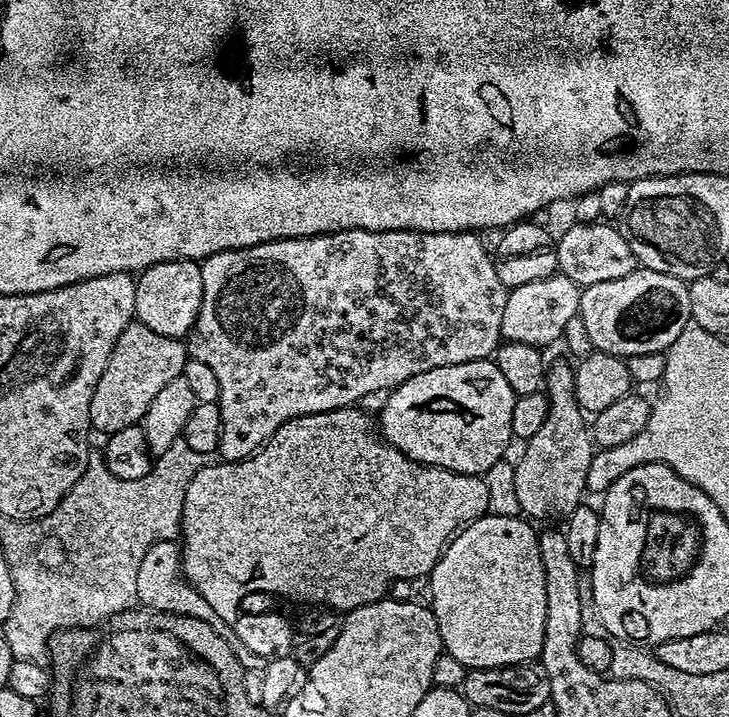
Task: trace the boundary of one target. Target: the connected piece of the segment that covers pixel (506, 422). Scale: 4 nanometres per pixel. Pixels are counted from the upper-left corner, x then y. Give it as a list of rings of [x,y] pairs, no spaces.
[[[491,359],[462,362],[414,374],[387,393],[388,401],[378,415],[380,435],[414,462],[435,468],[448,468],[467,476],[484,476],[504,456],[508,443],[513,443],[510,418],[514,418],[516,392],[502,378],[502,370]]]

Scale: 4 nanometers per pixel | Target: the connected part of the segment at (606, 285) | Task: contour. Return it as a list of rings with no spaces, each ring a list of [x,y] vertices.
[[[637,267],[626,278],[598,282],[580,294],[579,316],[586,322],[590,342],[597,352],[627,358],[634,354],[667,353],[668,347],[692,320],[688,284],[670,274]]]

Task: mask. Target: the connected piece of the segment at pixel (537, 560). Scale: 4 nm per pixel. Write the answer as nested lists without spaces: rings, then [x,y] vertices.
[[[489,514],[481,518],[481,520],[474,520],[470,524],[465,524],[448,541],[448,547],[444,549],[444,553],[440,556],[440,561],[437,562],[434,570],[430,573],[430,581],[432,580],[430,607],[434,618],[438,622],[443,651],[449,656],[458,658],[458,662],[462,662],[465,669],[468,670],[473,668],[507,668],[510,664],[527,664],[535,661],[542,650],[542,638],[546,634],[546,574],[542,570],[540,541],[537,529],[532,529],[531,526],[533,527],[533,525],[527,519],[521,518],[519,515],[516,516]]]

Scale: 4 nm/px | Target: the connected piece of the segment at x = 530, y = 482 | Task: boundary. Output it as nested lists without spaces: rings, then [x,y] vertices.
[[[556,360],[553,364],[551,361],[544,374],[542,391],[548,397],[546,422],[542,422],[538,434],[523,445],[520,465],[512,476],[512,488],[520,503],[519,511],[525,517],[533,521],[556,522],[559,516],[560,519],[567,518],[575,508],[581,507],[583,500],[580,499],[586,496],[594,445],[586,413],[574,394],[573,365],[564,360]]]

